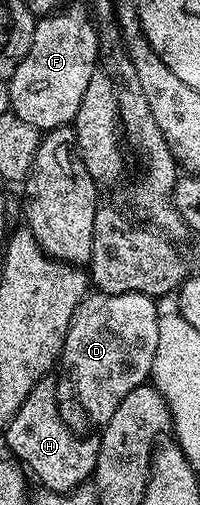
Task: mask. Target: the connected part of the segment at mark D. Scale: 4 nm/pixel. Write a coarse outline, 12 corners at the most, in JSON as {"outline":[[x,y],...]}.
{"outline":[[95,292],[64,339],[66,368],[98,427],[147,384],[155,298]]}

